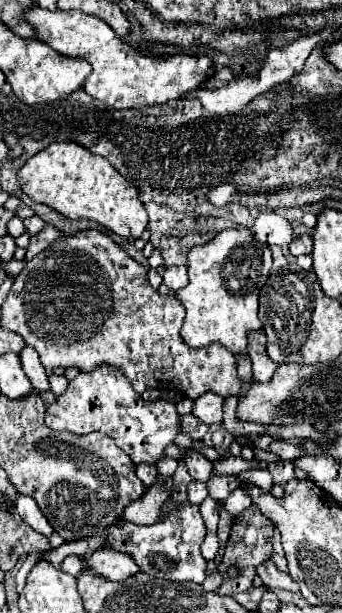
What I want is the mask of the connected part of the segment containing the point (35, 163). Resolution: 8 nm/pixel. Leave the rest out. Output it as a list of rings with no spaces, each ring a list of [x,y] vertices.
[[[73,141],[51,143],[33,155],[17,173],[27,197],[51,207],[69,219],[91,219],[125,239],[139,239],[147,227],[147,213],[139,201],[137,187],[131,185],[107,159],[89,153]]]

